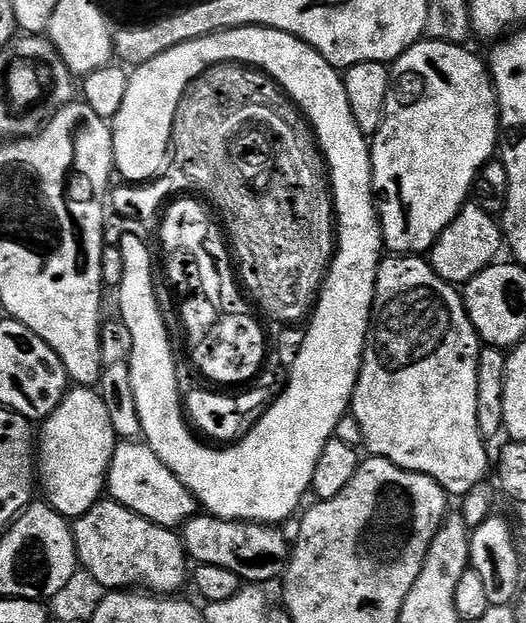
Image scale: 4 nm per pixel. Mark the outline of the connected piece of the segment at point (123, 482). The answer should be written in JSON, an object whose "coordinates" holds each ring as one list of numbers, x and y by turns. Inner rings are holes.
{"coordinates":[[127,440,124,444,123,441,116,443,107,471,106,491,110,499,163,528,178,529,197,512,195,495,177,478,177,474,173,474,169,466,165,466,165,462,161,462,159,455,146,442,134,444]]}

